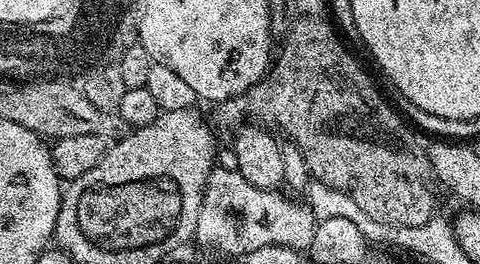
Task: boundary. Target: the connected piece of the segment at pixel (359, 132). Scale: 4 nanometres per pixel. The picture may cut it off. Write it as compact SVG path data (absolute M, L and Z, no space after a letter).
M298 16L295 20L293 17L285 29L282 49L279 52L277 49L266 75L244 94L221 101L212 115L213 123L219 129L229 130L237 130L249 120L269 126L299 147L313 179L348 194L352 202L371 218L376 218L376 222L405 228L424 226L436 216L435 175L430 168L427 145L418 141L419 133L407 121L406 125L401 114L382 97L373 78L362 69L361 62L346 49L339 29L327 20L322 16Z

